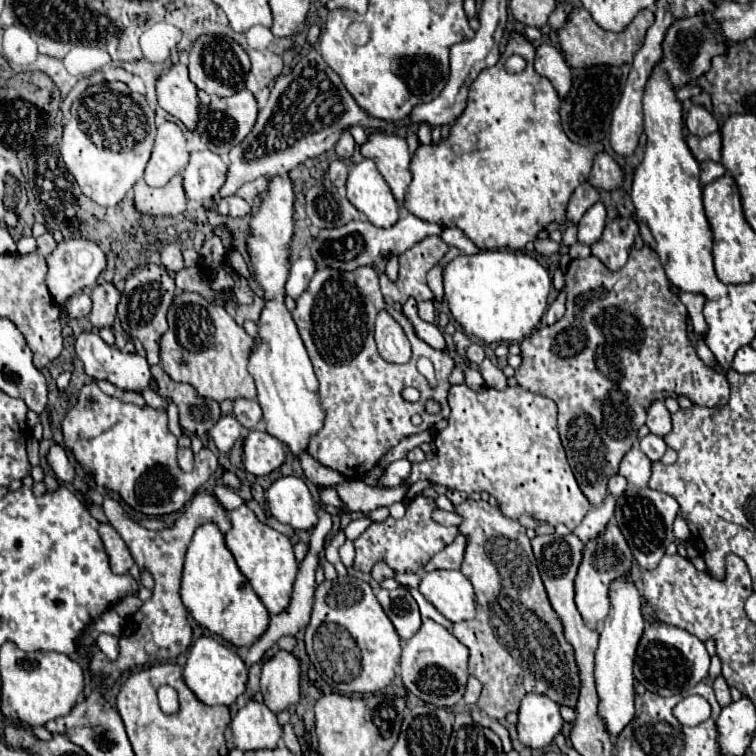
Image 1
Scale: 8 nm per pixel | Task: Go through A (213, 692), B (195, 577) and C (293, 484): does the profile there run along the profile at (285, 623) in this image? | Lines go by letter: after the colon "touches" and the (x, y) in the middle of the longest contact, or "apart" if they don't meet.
A: touches (244, 662)
B: touches (260, 636)
C: touches (316, 517)

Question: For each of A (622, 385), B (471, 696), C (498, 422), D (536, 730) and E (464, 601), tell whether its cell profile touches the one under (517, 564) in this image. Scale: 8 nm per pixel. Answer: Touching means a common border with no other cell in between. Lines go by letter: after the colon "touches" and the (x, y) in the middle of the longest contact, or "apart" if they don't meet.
A: apart
B: touches (481, 689)
C: touches (506, 516)
D: touches (537, 693)
E: touches (474, 595)

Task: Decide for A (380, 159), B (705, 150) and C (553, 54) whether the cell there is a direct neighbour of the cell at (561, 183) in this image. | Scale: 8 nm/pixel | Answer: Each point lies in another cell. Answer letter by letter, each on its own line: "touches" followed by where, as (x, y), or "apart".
A: touches (410, 180)
B: apart
C: touches (544, 75)

